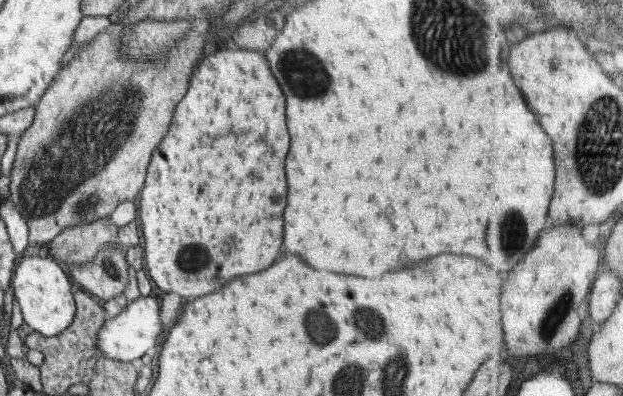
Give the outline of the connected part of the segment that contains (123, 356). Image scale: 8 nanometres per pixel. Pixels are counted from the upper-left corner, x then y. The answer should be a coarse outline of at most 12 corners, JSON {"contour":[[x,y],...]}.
{"contour":[[155,296],[107,317],[95,339],[101,358],[132,362],[163,331]]}

